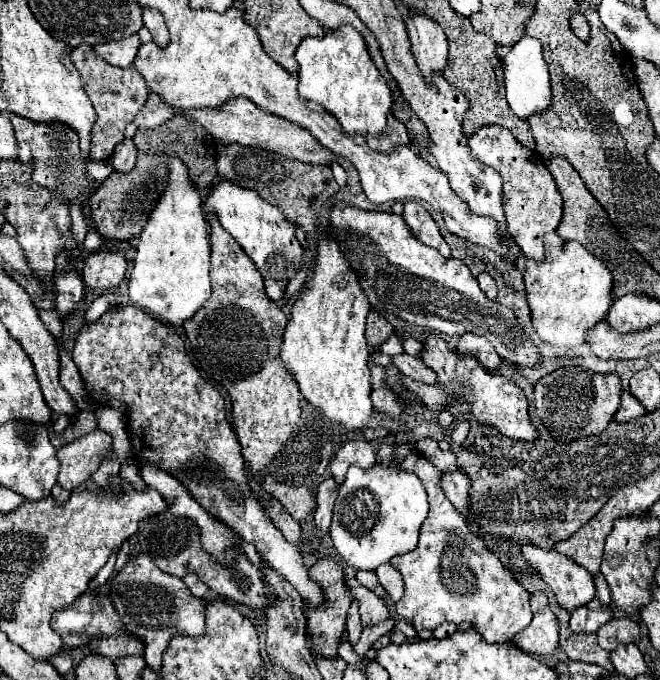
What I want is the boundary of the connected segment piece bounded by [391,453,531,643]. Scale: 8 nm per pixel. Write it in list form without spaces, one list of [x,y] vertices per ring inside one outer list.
[[[409,453],[399,469],[415,473],[429,495],[429,515],[421,525],[417,549],[393,557],[391,565],[399,569],[405,581],[405,595],[395,605],[397,613],[405,617],[417,631],[435,631],[441,623],[469,621],[485,641],[509,643],[531,623],[529,591],[519,585],[509,569],[485,545],[485,541],[471,533],[463,515],[453,507],[441,489],[441,469],[427,461],[421,453]]]

